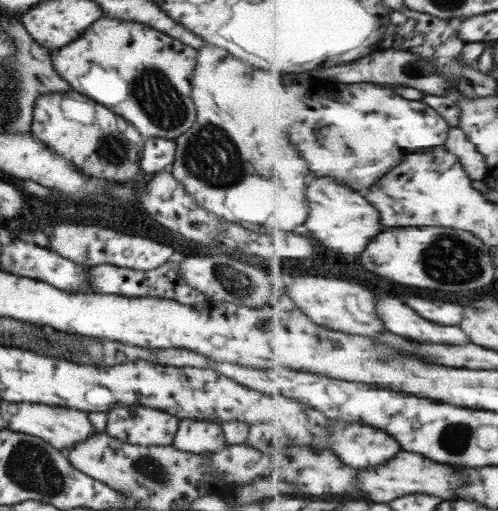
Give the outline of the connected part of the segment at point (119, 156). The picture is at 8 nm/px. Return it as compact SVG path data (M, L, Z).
M52 92L39 95L32 108L30 135L51 152L70 162L77 172L94 180L132 180L140 177L139 161L143 136L130 122L116 116L91 99L82 108L69 104L69 94Z

